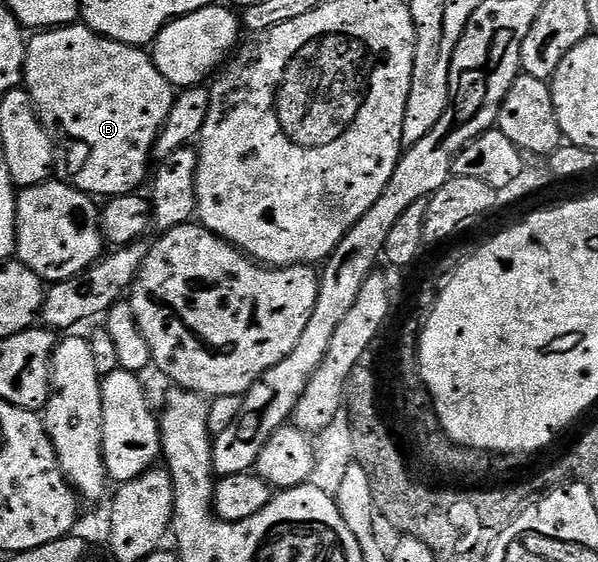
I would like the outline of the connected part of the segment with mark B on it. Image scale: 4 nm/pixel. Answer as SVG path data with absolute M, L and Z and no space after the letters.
M71 25L69 27L51 27L39 30L29 36L26 45L26 60L22 70L24 80L24 90L30 94L34 102L34 109L38 113L38 120L48 133L51 145L54 146L54 170L57 182L66 183L69 187L75 187L85 195L91 197L109 197L111 195L128 195L139 190L138 186L145 184L148 179L148 168L152 163L152 152L154 142L158 139L158 130L164 125L168 113L174 104L176 94L175 88L163 77L160 69L156 69L153 58L141 47L129 47L120 41L105 39L102 35L97 35L91 27L85 25Z

